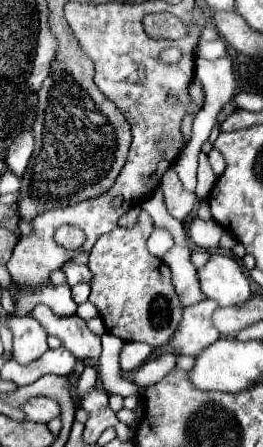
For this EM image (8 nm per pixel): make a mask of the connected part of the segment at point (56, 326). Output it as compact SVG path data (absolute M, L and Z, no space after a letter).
M36 306L32 314L48 334L58 336L64 344L66 350L70 350L76 358L96 362L102 354L102 342L100 336L94 334L86 322L80 316L68 316L68 318L58 318L52 314L48 306Z

